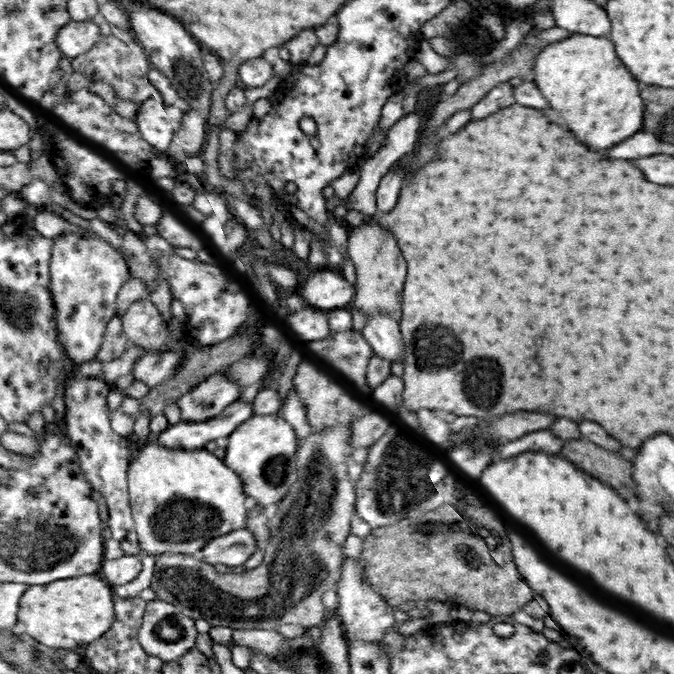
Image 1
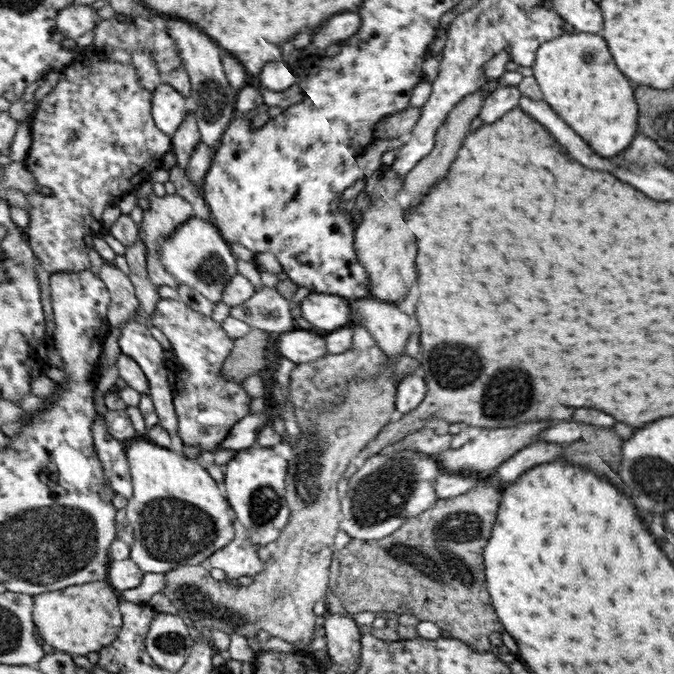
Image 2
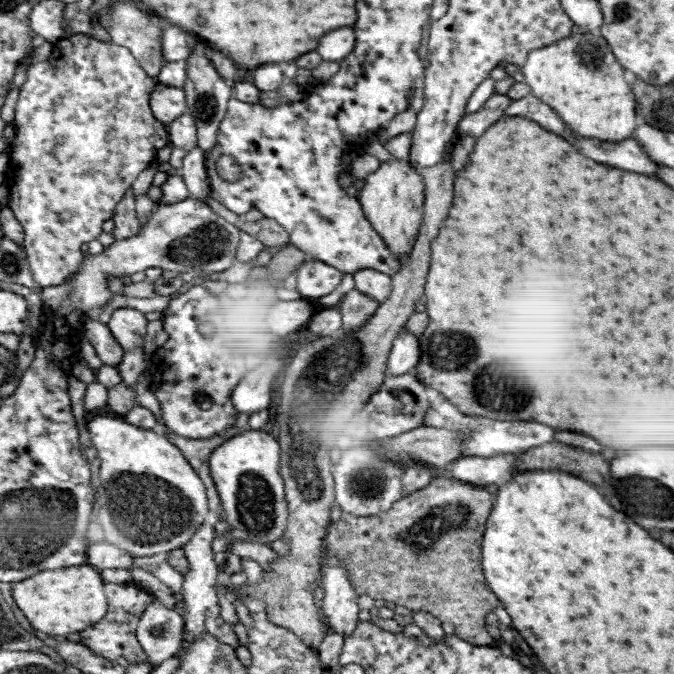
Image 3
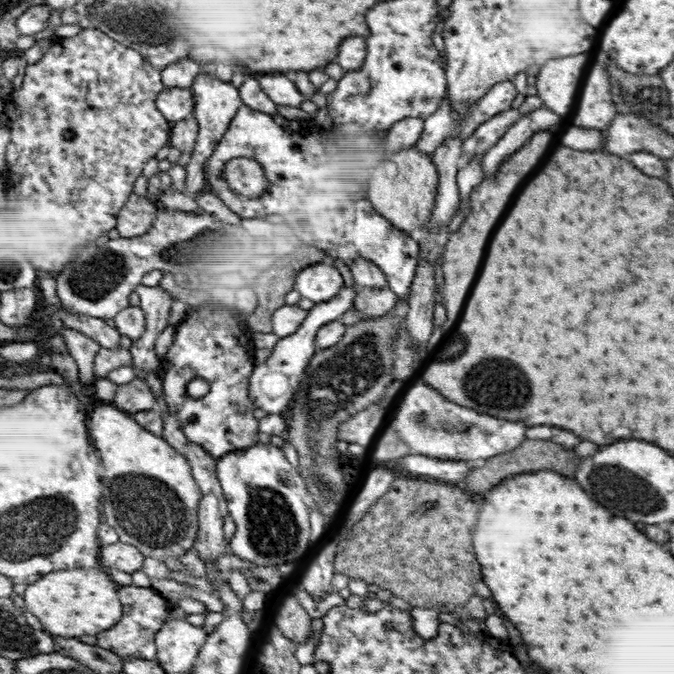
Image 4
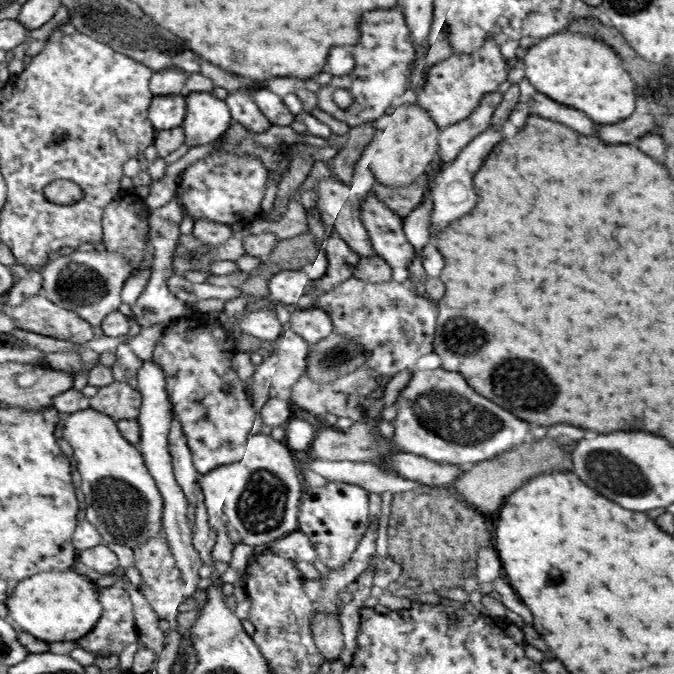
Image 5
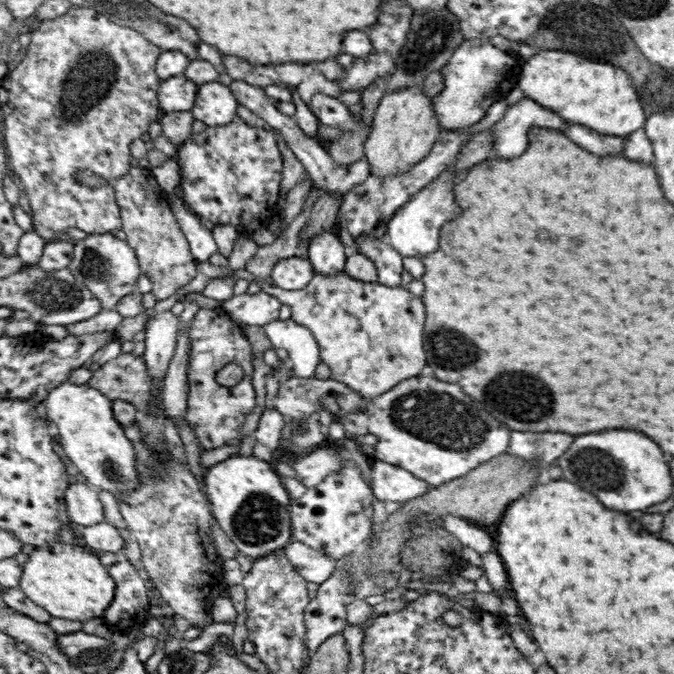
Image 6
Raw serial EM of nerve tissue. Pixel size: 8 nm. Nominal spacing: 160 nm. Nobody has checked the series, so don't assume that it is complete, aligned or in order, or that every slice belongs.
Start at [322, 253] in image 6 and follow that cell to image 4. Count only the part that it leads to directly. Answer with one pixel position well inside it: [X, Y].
[274, 384]

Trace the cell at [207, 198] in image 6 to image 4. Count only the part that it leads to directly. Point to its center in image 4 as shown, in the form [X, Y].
[246, 177]

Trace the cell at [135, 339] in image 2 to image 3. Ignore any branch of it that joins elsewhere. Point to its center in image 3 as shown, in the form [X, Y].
[131, 328]

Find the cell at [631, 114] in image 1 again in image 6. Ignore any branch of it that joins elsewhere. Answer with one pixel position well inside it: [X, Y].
[598, 95]

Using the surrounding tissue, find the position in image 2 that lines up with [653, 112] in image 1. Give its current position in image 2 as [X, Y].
[651, 119]

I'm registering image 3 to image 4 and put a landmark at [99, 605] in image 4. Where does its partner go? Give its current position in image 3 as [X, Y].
[86, 598]

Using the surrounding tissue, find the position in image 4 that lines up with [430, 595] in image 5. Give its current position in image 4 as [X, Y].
[407, 599]

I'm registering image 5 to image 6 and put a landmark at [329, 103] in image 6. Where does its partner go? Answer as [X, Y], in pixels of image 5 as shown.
[324, 120]

